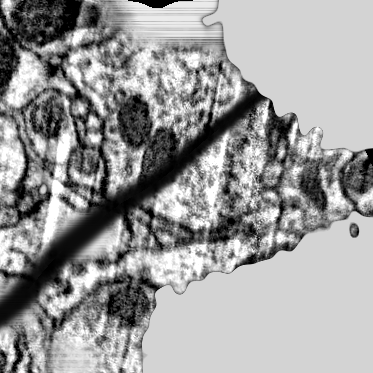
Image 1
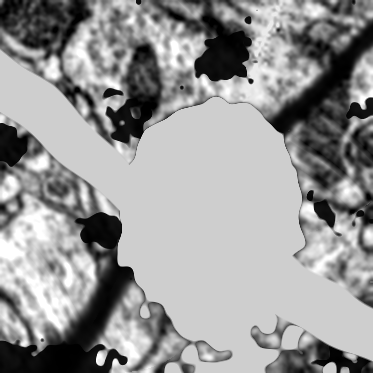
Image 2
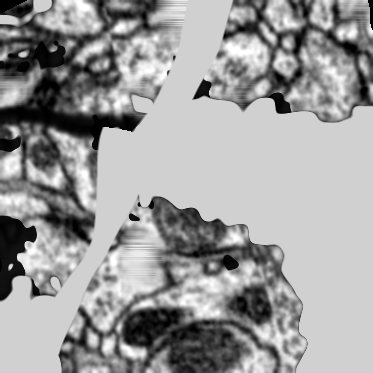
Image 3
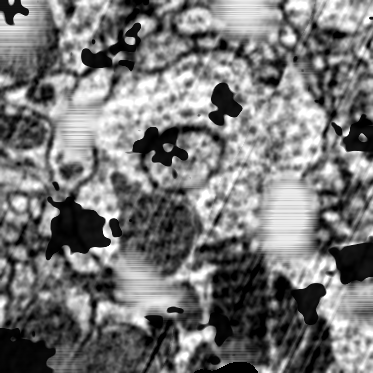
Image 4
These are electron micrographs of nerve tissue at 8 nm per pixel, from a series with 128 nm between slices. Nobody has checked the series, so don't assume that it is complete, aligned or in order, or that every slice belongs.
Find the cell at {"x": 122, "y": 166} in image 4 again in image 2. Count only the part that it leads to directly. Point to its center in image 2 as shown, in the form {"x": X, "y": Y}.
{"x": 153, "y": 83}

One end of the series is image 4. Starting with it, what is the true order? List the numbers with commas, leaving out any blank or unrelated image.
4, 3, 1, 2

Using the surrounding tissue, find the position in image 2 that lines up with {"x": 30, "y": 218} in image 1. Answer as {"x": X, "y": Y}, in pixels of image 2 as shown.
{"x": 4, "y": 222}

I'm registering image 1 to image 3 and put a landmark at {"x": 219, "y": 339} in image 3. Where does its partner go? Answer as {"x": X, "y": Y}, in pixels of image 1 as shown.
{"x": 133, "y": 308}

